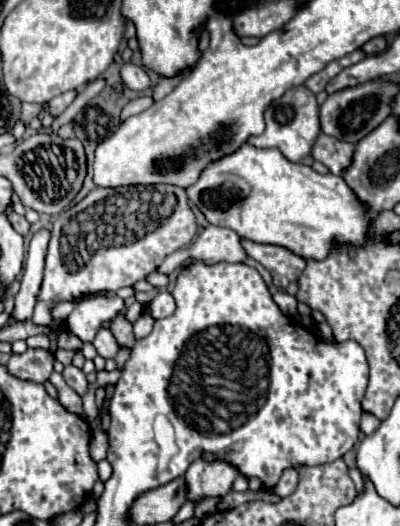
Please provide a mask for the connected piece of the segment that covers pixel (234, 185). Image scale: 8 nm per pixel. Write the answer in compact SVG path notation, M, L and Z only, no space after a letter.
M244 143L244 147L232 155L224 155L224 159L216 159L216 163L208 163L200 173L200 179L186 189L186 195L212 225L228 227L240 237L256 243L286 247L304 259L324 259L332 241L364 245L364 233L370 225L366 207L356 199L344 179L332 173L320 175L308 165L288 161L276 149L256 149L250 143Z

